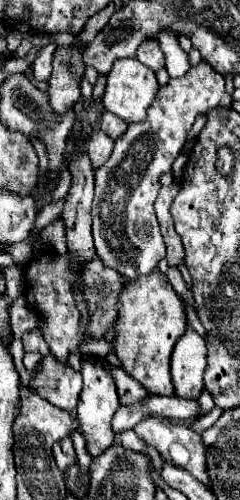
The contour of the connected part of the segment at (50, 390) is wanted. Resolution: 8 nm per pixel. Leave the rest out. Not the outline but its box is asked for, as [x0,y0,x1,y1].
[30,356,82,410]

